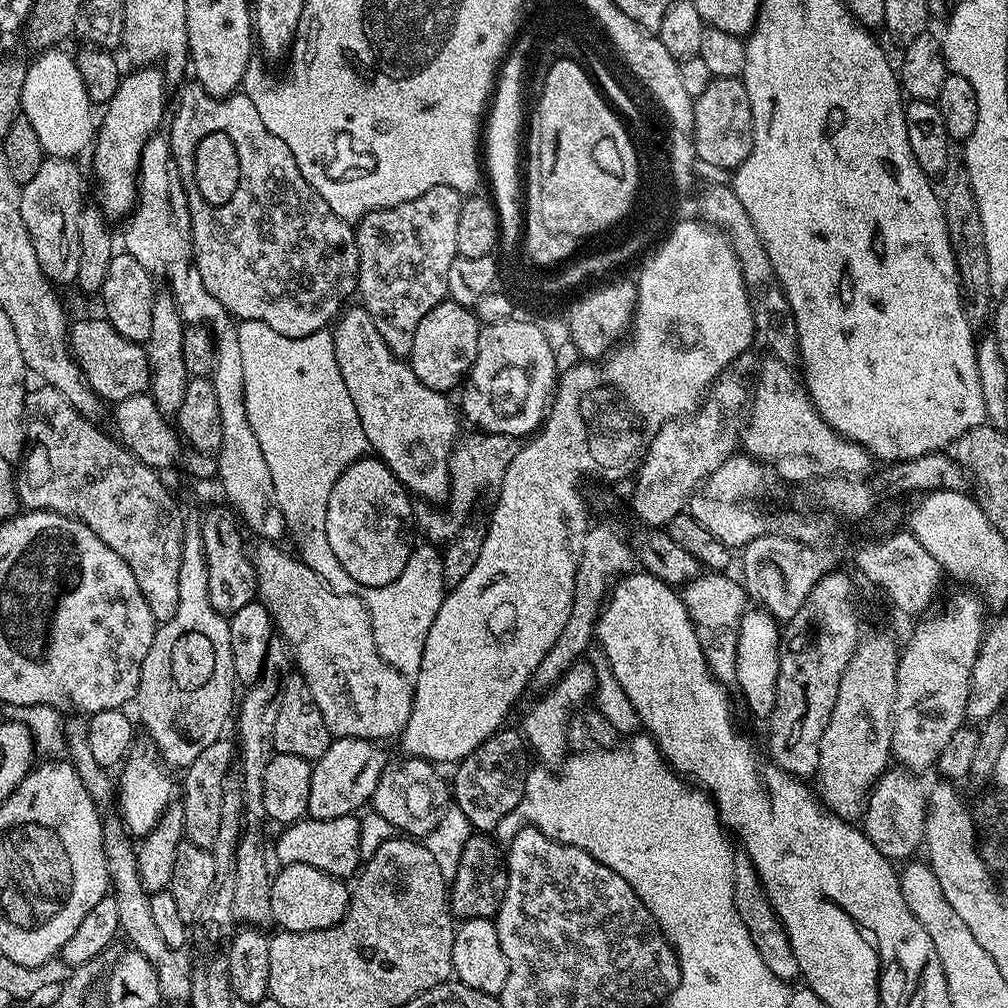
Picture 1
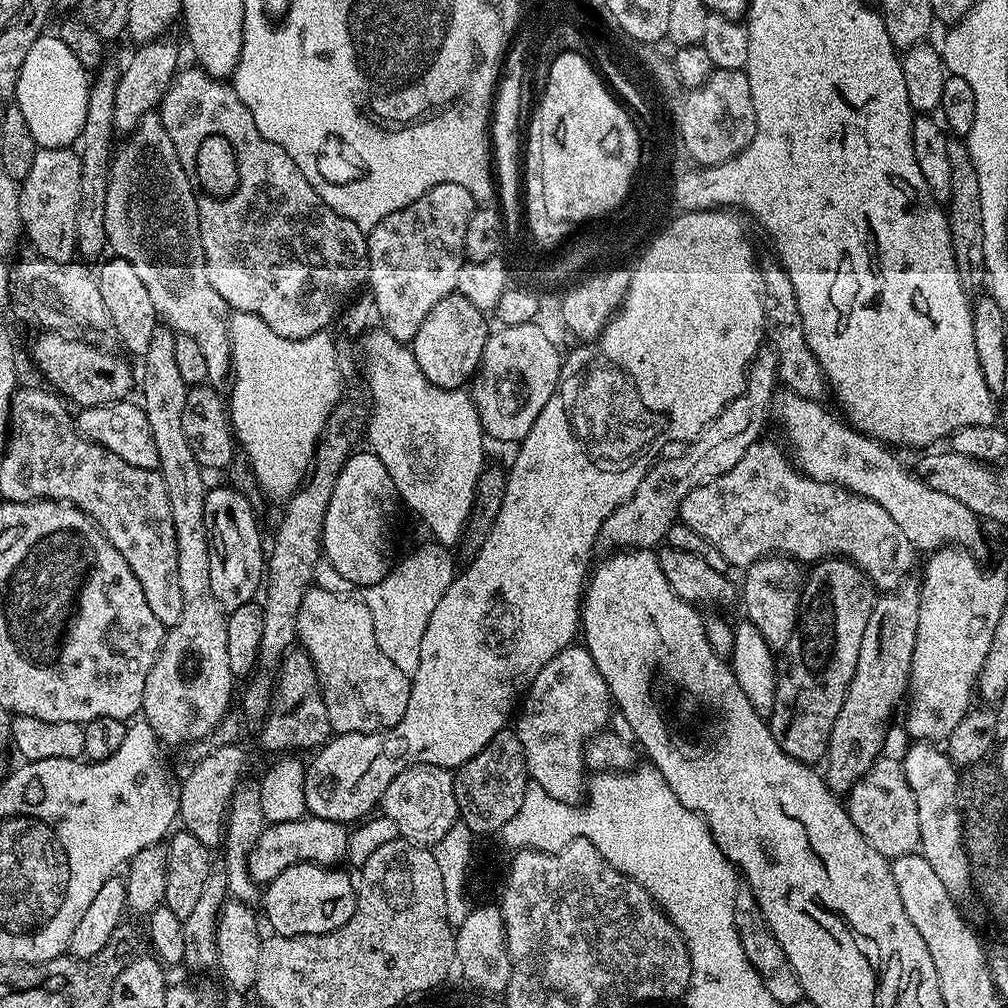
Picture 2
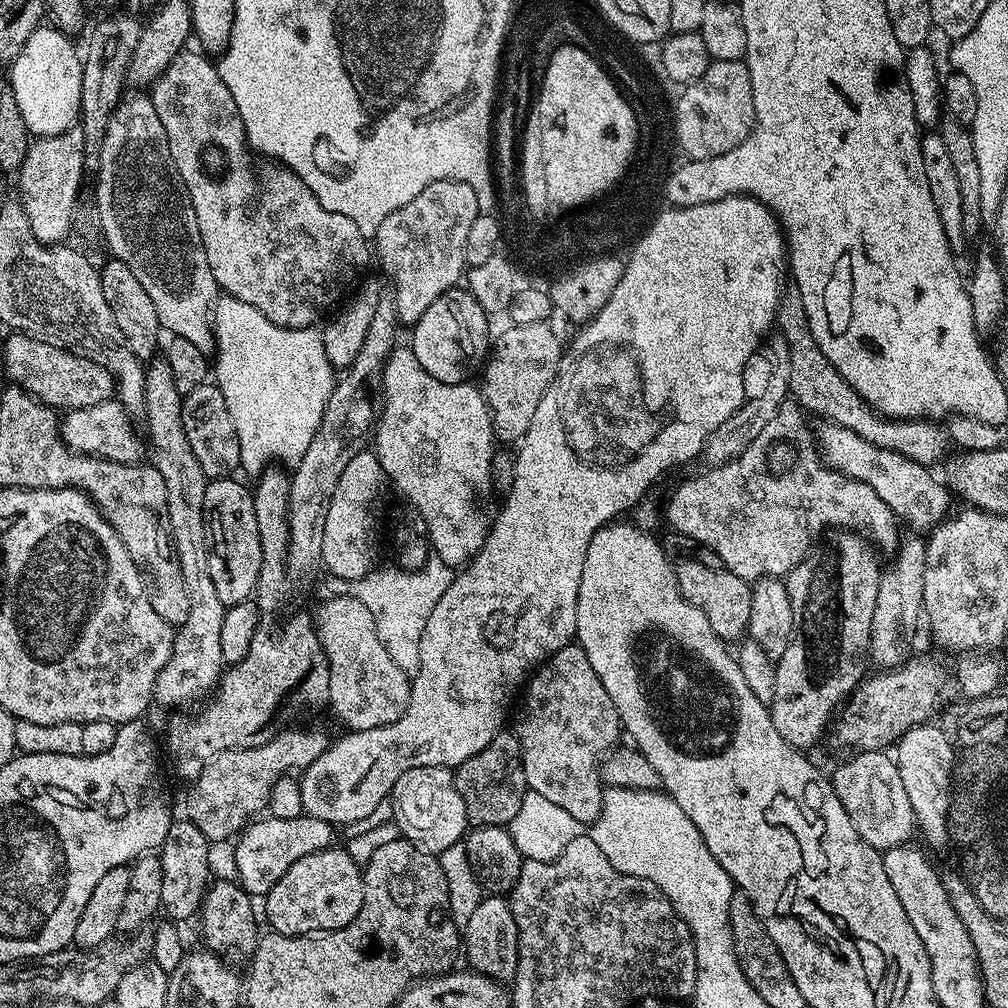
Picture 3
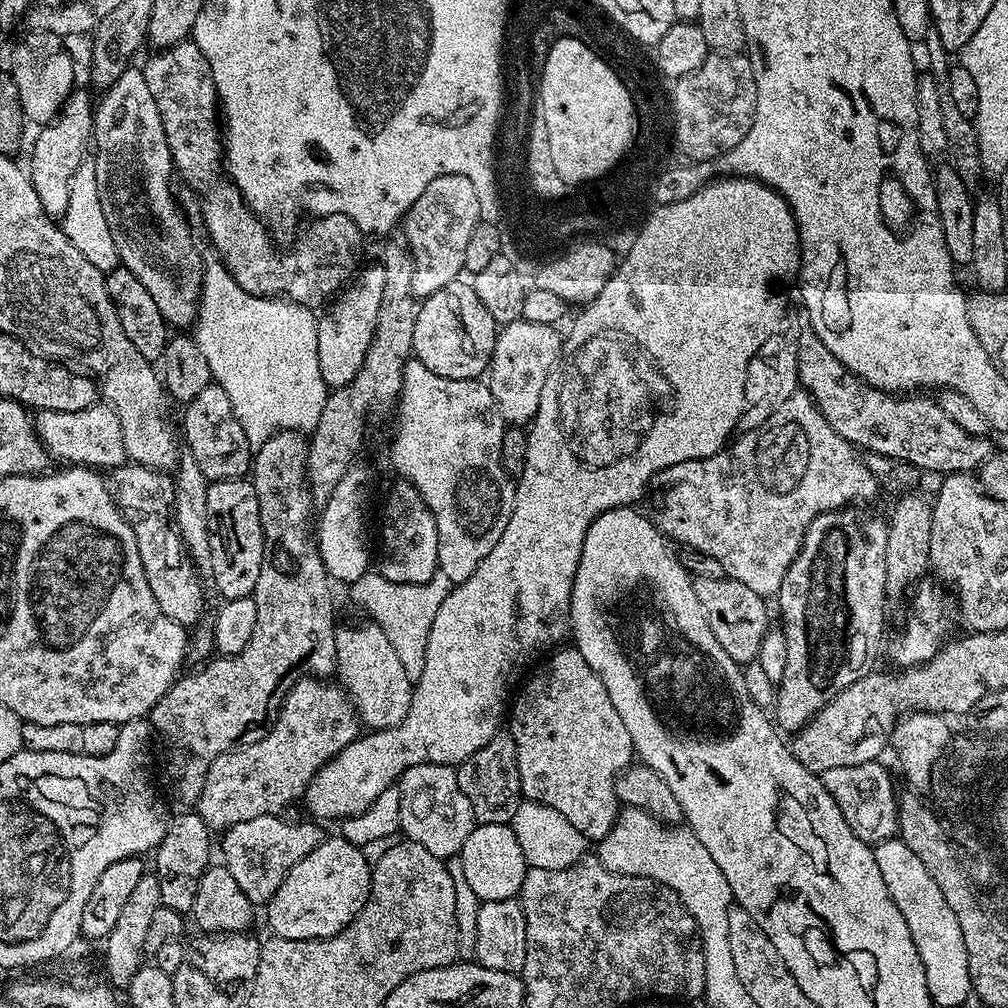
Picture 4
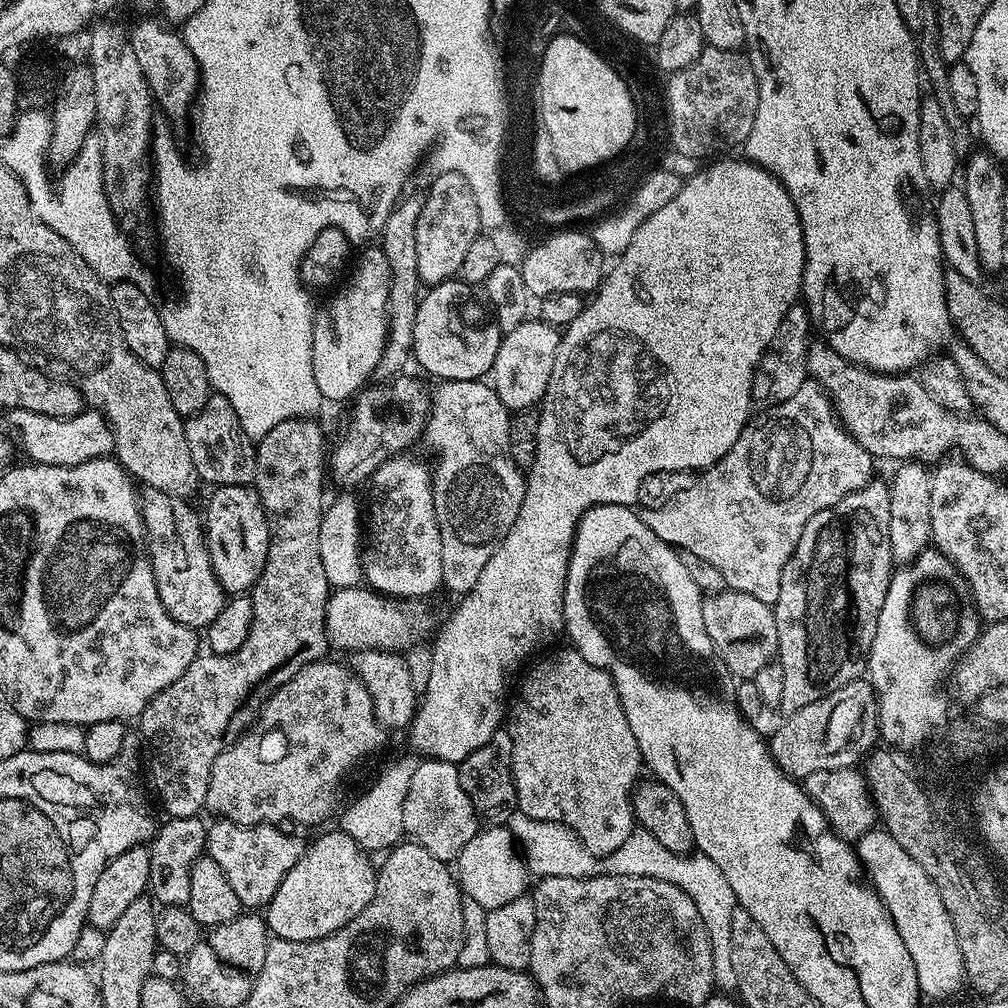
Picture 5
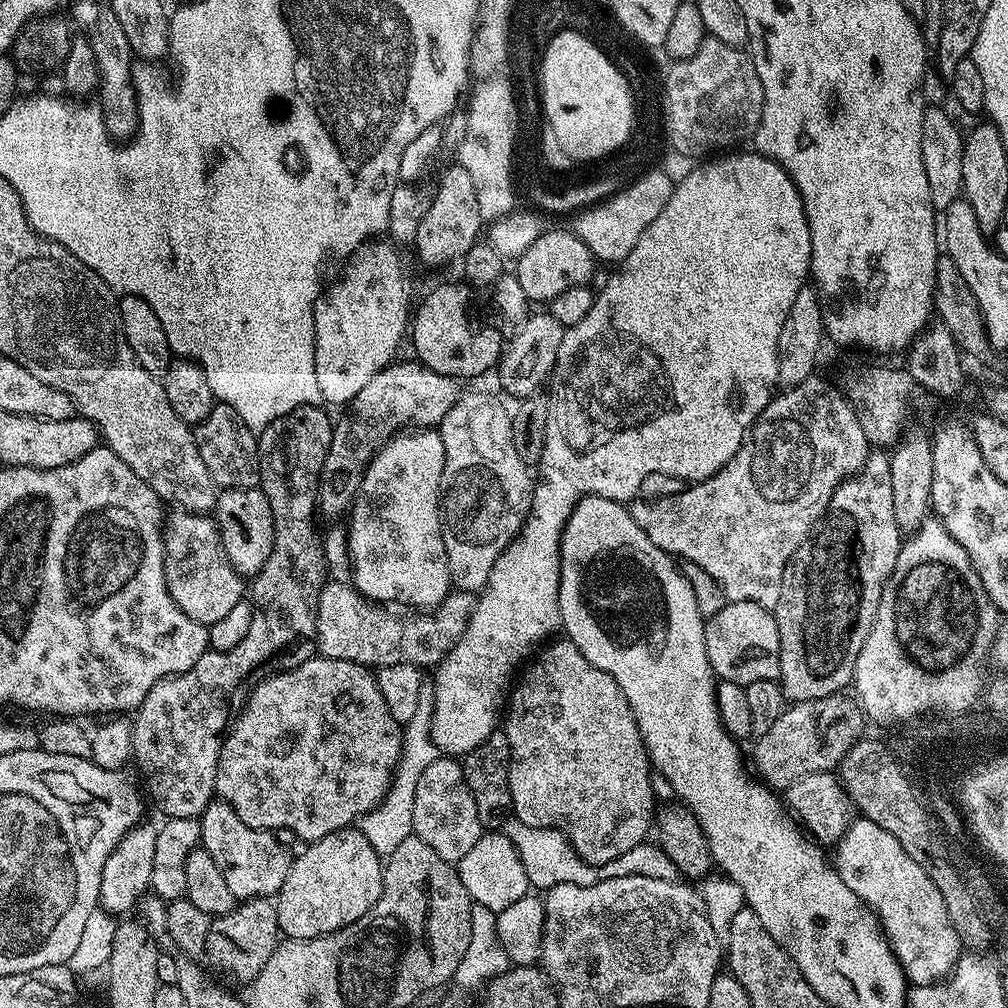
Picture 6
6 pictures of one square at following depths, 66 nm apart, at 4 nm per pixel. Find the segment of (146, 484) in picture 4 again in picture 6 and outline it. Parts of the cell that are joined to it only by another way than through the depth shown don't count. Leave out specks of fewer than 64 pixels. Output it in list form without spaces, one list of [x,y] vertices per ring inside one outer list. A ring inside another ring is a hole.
[[[176,510],[164,528],[164,569],[170,598],[194,622],[210,625],[220,621],[246,596],[246,580],[232,569],[220,541],[215,519],[208,514]]]

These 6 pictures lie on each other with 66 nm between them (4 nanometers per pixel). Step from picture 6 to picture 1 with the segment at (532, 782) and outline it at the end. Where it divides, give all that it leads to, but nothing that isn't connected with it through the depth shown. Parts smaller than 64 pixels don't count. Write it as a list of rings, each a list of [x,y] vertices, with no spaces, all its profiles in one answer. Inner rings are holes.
[[[577,662],[571,664],[569,668],[561,674],[559,680],[551,685],[532,705],[528,708],[528,713],[524,716],[524,728],[522,735],[530,749],[531,755],[536,756],[541,765],[559,765],[565,759],[568,747],[568,726],[574,714],[579,713],[585,707],[584,703],[593,699],[596,691],[596,668],[593,665]]]

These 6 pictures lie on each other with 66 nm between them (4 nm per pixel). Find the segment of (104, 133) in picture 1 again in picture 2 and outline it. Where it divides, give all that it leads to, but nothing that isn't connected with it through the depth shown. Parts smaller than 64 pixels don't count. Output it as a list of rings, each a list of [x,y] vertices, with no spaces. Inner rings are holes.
[[[161,38],[141,43],[137,47],[140,49],[129,58],[128,65],[123,65],[120,73],[120,81],[118,82],[118,94],[114,94],[114,118],[112,119],[112,126],[117,133],[127,134],[133,132],[142,117],[155,113],[159,109],[160,100],[166,94],[170,82],[176,77],[177,71],[182,64],[182,61],[180,61],[180,52],[176,49],[175,42],[168,39]]]

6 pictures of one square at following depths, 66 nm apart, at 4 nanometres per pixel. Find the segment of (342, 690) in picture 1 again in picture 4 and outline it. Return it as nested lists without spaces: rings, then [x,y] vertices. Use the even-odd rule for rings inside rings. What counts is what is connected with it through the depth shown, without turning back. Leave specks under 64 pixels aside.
[[[365,622],[365,624],[358,625],[357,628],[343,629],[341,627],[337,631],[335,675],[351,698],[361,725],[372,730],[393,728],[402,722],[402,718],[406,718],[406,714],[410,710],[414,682],[408,677],[406,670],[402,670],[402,661],[398,659],[394,646],[390,646],[390,638],[386,638],[386,634],[382,634],[382,630],[376,624]]]

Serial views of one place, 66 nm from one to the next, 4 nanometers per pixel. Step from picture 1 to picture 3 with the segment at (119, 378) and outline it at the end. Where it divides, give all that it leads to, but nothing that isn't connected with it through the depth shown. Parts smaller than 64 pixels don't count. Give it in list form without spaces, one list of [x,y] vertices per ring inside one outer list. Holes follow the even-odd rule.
[[[12,330],[7,334],[9,336],[4,340],[4,372],[12,379],[9,381],[15,387],[26,390],[29,396],[36,397],[41,404],[49,404],[57,410],[82,410],[86,406],[98,406],[98,402],[106,402],[117,395],[116,377],[106,366],[59,344],[49,344],[46,340],[25,336],[23,332]]]

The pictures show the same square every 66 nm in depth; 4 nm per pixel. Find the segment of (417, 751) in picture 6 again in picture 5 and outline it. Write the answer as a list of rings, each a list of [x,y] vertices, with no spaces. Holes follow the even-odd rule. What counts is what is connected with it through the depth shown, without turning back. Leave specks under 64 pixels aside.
[[[404,756],[388,767],[364,796],[358,797],[348,808],[341,811],[338,821],[339,831],[344,832],[358,842],[360,848],[371,852],[376,849],[392,849],[401,843],[405,835],[403,807],[406,804],[406,791],[410,788],[410,779],[417,770],[419,759]]]

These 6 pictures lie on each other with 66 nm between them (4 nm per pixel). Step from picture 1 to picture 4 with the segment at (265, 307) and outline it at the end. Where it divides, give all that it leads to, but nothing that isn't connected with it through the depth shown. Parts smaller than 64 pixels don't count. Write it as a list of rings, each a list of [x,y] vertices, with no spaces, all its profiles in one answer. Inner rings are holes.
[[[187,39],[152,55],[156,56],[142,64],[146,86],[150,86],[158,114],[162,114],[162,130],[166,130],[166,146],[170,146],[175,175],[179,179],[181,176],[200,195],[204,228],[220,255],[217,256],[219,263],[242,290],[255,296],[292,300],[310,309],[323,300],[331,301],[361,267],[360,255],[366,240],[358,226],[338,214],[318,216],[293,248],[276,252],[265,221],[245,204],[240,189],[228,192],[232,181],[222,175],[222,128],[218,123],[216,87],[206,54]]]

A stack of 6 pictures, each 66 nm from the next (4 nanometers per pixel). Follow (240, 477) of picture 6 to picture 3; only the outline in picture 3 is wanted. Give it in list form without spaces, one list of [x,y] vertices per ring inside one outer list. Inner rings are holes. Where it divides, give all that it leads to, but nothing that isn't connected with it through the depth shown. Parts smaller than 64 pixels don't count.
[[[215,382],[184,393],[182,427],[186,429],[186,439],[190,442],[190,450],[194,450],[194,458],[198,458],[198,466],[202,466],[209,478],[228,478],[235,473],[232,471],[240,468],[238,430],[234,418],[230,418],[226,398],[222,398],[222,390]]]

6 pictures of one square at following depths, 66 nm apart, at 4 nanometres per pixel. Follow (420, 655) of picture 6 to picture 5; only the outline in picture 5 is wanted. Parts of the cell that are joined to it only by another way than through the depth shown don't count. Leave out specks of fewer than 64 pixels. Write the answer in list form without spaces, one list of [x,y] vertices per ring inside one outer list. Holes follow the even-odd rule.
[[[367,586],[335,589],[328,598],[324,623],[329,645],[333,649],[345,648],[348,654],[375,648],[398,653],[411,649],[417,643],[424,620],[396,604],[399,603],[395,599],[381,596]]]

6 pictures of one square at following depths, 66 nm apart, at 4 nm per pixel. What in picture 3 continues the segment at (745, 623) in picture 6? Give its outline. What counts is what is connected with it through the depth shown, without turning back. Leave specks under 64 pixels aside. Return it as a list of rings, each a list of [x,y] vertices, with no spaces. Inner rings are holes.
[[[691,558],[681,559],[679,563],[675,565],[675,570],[682,598],[686,598],[686,602],[698,606],[698,610],[706,614],[710,626],[714,626],[714,634],[718,634],[720,640],[739,641],[739,636],[747,633],[750,622],[752,588],[749,581],[738,578],[738,574],[729,572],[727,568],[709,570],[708,567],[702,566],[702,562]]]

